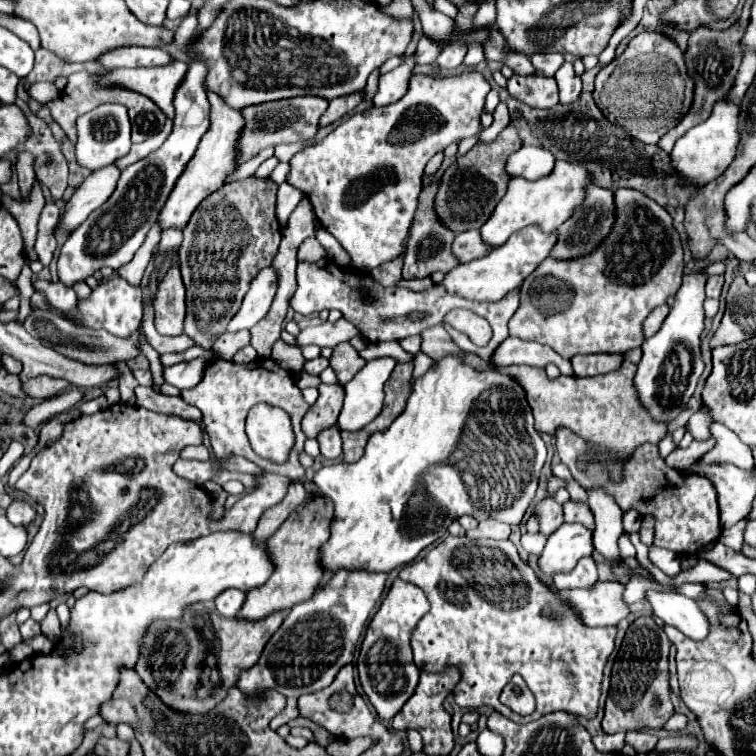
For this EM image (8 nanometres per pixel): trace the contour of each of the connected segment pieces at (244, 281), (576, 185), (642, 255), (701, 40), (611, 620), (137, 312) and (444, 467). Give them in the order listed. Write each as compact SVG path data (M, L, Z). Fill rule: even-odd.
M249 176L245 180L231 182L215 190L183 228L183 244L179 248L181 276L187 288L187 316L185 334L199 346L211 348L215 338L227 332L231 318L239 312L243 296L249 290L253 276L271 264L281 240L281 226L275 216L275 198L279 184L271 178ZM209 312L219 312L219 320L213 322Z
M557 160L551 176L545 176L543 180L527 182L519 178L511 178L505 196L499 200L495 206L491 218L481 226L481 238L485 244L491 248L503 244L513 232L527 228L527 226L537 226L543 232L553 232L555 226L563 224L567 216L571 216L573 208L583 202L583 188L589 184L589 174L581 166L573 166L567 162Z
M617 190L617 224L603 240L603 244L585 258L579 260L551 260L545 258L519 288L521 304L509 320L509 336L517 336L527 342L539 342L551 346L563 358L575 354L595 352L627 352L641 346L643 334L641 324L647 314L665 304L667 296L675 294L683 278L683 246L681 238L673 228L673 220L659 204L635 190Z
M749 2L745 4L745 12L743 12L743 28L741 24L733 24L731 28L727 30L711 30L707 26L699 26L697 30L691 32L691 38L689 38L689 48L685 52L685 62L687 62L687 70L691 72L691 76L695 78L695 100L693 100L693 106L689 110L689 114L683 118L683 122L679 122L677 128L673 128L671 132L667 132L661 140L659 140L659 148L663 152L669 152L673 142L683 134L687 132L691 126L703 122L709 118L711 110L713 110L713 104L717 100L721 100L725 94L727 94L727 88L731 88L733 80L735 80L735 72L741 64L741 48L739 48L739 38L743 36L745 32L745 24L747 24L747 18L749 18Z
M599 580L587 590L563 590L563 598L583 612L583 622L587 626L617 626L629 616L629 606L623 600L623 592L623 582Z
M111 276L109 280L99 284L99 288L95 288L87 300L79 302L79 312L73 312L73 318L81 320L87 328L107 328L107 332L127 338L131 336L131 332L137 332L137 328L141 326L141 318L143 318L141 288L129 286L119 276Z
M447 356L413 384L403 414L385 432L369 436L365 454L357 462L329 464L315 474L313 482L335 504L331 536L319 548L317 562L325 576L333 576L339 570L391 572L441 538L449 524L463 514L471 514L477 520L495 518L521 528L525 510L535 498L545 456L545 442L533 428L533 414L519 384L497 372L477 372L457 356ZM459 470L471 470L471 496Z

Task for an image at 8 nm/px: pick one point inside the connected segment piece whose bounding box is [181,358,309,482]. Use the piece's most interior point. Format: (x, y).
(226, 392)

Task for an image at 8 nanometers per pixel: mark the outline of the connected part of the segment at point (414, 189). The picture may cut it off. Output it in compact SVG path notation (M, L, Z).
M465 72L453 78L411 76L409 90L399 102L385 108L373 106L349 116L331 134L291 158L291 174L287 182L307 194L317 220L341 242L355 268L369 272L401 254L403 238L407 236L417 210L425 164L449 144L459 144L481 132L481 114L489 90L489 82L477 72Z

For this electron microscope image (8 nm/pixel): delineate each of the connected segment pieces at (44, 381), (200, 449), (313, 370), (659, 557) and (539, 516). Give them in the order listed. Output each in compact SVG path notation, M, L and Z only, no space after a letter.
M37 376L37 378L29 380L27 384L23 384L23 390L31 398L47 398L47 396L61 394L63 390L67 390L67 386L69 386L67 380L51 378L51 376Z
M199 444L199 446L187 446L183 452L181 452L181 458L193 458L193 460L207 460L209 458L209 450L205 444Z
M319 356L319 358L309 360L309 362L305 364L305 372L309 372L309 374L321 374L327 366L329 366L329 360L323 358L323 356Z
M655 544L649 546L649 560L653 566L657 566L659 570L663 570L667 576L675 576L681 568L679 568L679 554L659 548Z
M547 496L531 508L529 518L535 518L539 522L539 532L549 536L563 524L563 510L551 496Z

